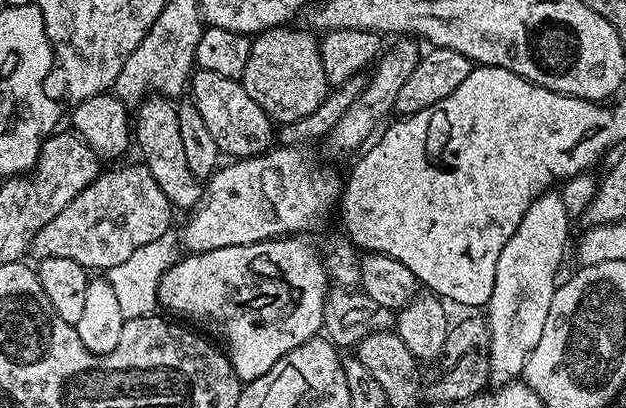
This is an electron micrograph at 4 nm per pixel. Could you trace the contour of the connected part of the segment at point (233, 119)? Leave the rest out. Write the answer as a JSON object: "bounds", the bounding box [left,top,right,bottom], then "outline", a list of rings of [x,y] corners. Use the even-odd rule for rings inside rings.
{"bounds":[190,70,274,160],"outline":[[[197,70],[190,80],[190,101],[202,113],[202,122],[214,136],[218,149],[233,160],[263,155],[274,143],[274,123],[268,114],[246,93],[240,79],[218,77],[218,73]],[[273,127],[273,131],[272,131]],[[273,139],[273,143],[272,143]]]}

